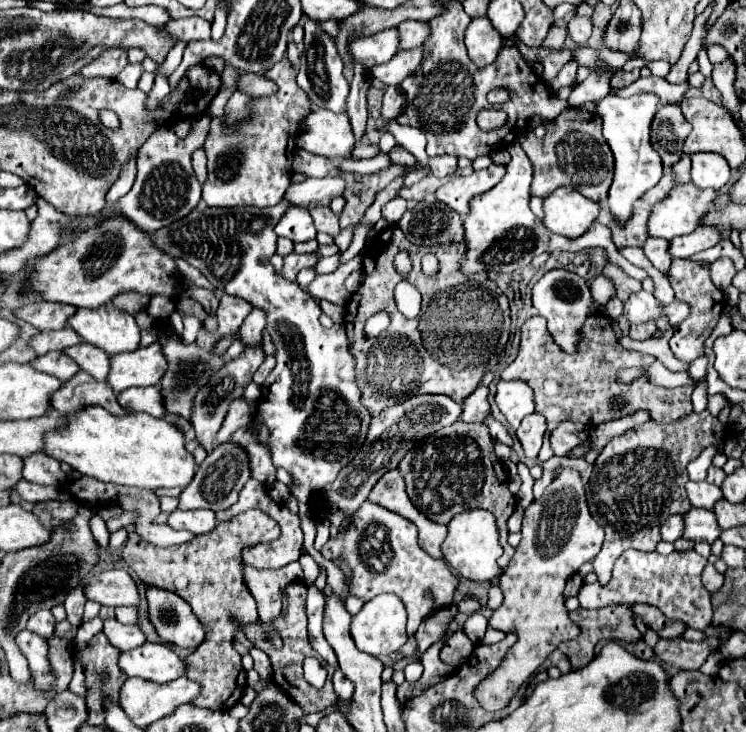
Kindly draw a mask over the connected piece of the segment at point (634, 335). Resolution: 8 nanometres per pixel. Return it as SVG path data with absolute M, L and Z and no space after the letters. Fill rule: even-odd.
M652 320L630 326L630 338L632 340L648 340L654 332L656 332L656 324Z

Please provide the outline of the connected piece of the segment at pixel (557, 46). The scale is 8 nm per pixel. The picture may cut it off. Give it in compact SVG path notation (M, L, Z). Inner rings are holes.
M550 28L548 36L546 36L546 42L544 42L544 48L554 48L554 50L562 50L564 48L564 42L566 42L566 28Z

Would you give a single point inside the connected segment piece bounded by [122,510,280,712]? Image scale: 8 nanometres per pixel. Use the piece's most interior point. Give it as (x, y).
(207, 572)

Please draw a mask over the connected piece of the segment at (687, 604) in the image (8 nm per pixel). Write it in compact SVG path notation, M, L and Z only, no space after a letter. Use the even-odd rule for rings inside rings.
M628 550L616 560L612 580L606 586L600 586L598 582L582 586L578 600L582 608L604 608L612 602L620 604L644 602L660 608L668 618L682 620L690 628L706 630L712 622L712 604L710 604L710 592L706 592L706 588L700 582L704 566L706 558L702 558L694 550L672 552L668 556L662 556L658 552Z

